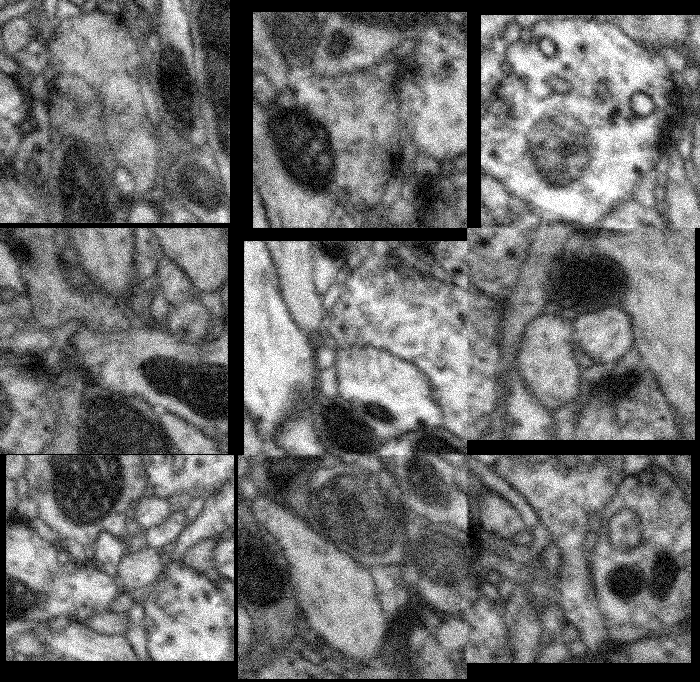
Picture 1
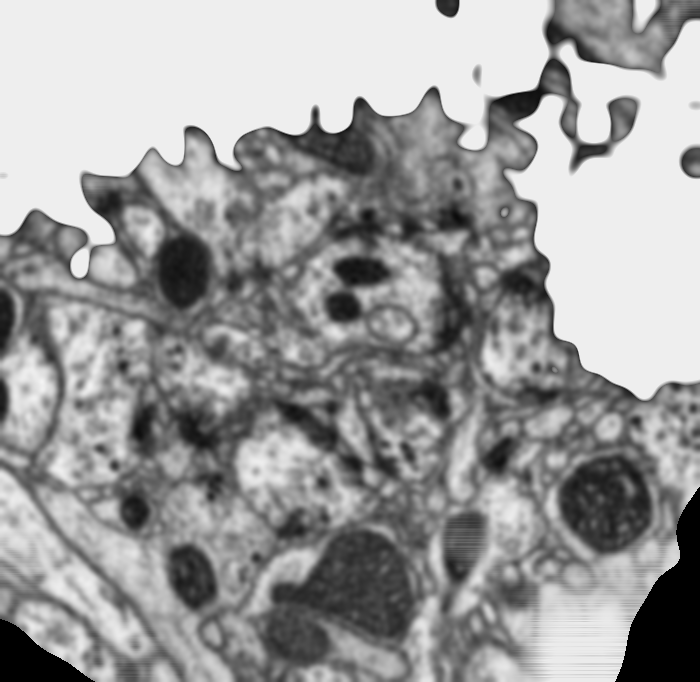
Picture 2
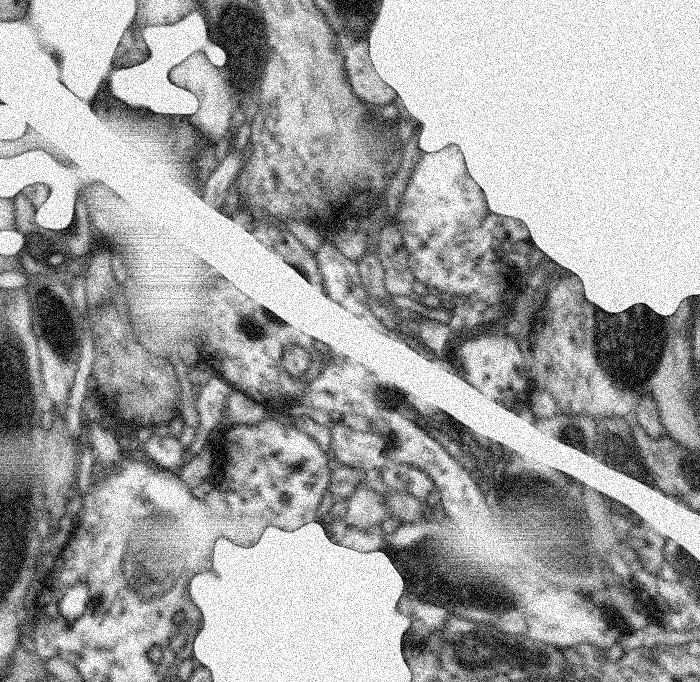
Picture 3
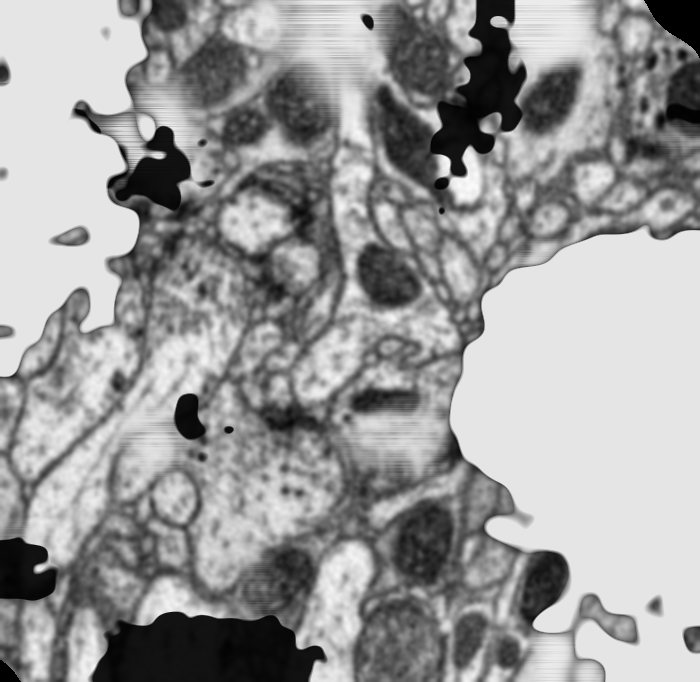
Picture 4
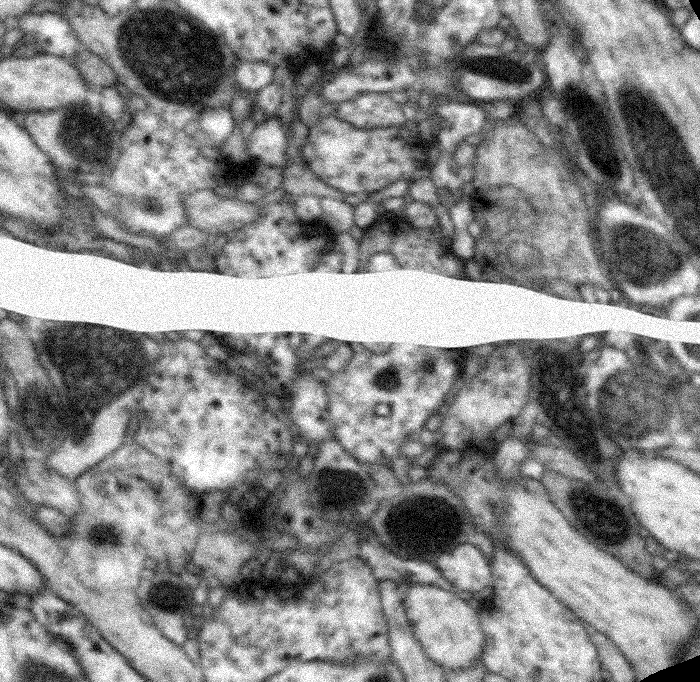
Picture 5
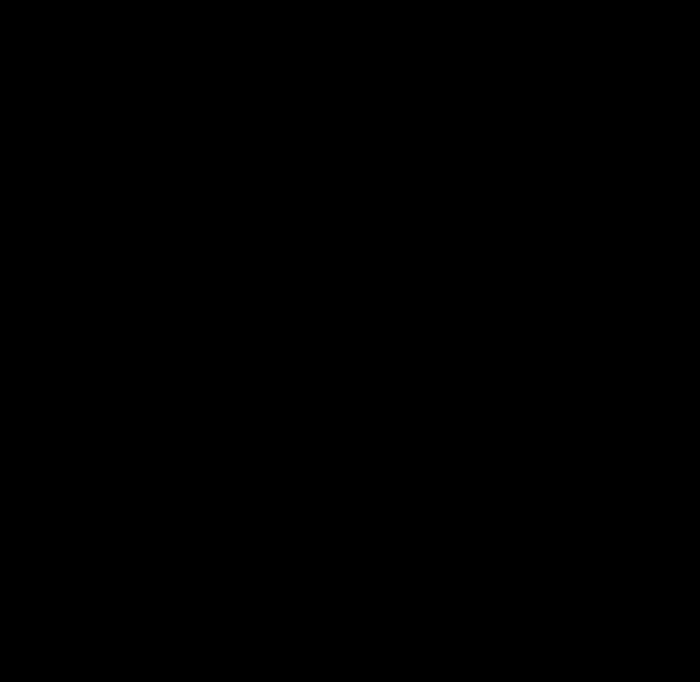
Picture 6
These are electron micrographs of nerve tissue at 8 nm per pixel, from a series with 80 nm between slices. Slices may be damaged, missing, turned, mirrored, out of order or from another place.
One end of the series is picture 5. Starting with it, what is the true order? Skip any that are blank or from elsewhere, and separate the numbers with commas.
5, 2, 1, 3, 4

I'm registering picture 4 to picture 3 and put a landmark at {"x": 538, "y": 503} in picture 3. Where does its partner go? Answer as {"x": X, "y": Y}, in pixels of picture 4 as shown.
{"x": 290, "y": 120}

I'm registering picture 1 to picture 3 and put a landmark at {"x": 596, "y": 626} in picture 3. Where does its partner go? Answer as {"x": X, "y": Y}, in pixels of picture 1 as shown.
{"x": 95, "y": 344}

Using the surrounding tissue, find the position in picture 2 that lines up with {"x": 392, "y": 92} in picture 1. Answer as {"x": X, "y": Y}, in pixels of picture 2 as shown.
{"x": 271, "y": 519}

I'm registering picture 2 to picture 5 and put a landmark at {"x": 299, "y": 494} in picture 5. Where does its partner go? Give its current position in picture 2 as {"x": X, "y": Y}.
{"x": 215, "y": 381}

